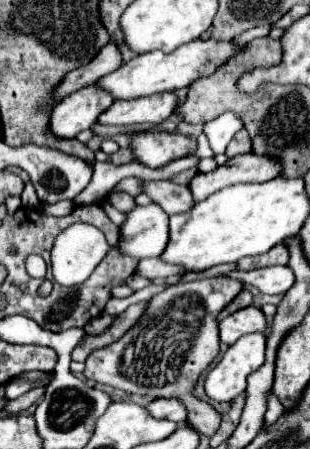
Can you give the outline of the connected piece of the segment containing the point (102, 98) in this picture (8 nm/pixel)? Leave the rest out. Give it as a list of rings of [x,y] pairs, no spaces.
[[[90,84],[54,106],[48,130],[56,138],[76,138],[82,130],[90,128],[112,102],[110,94]]]

